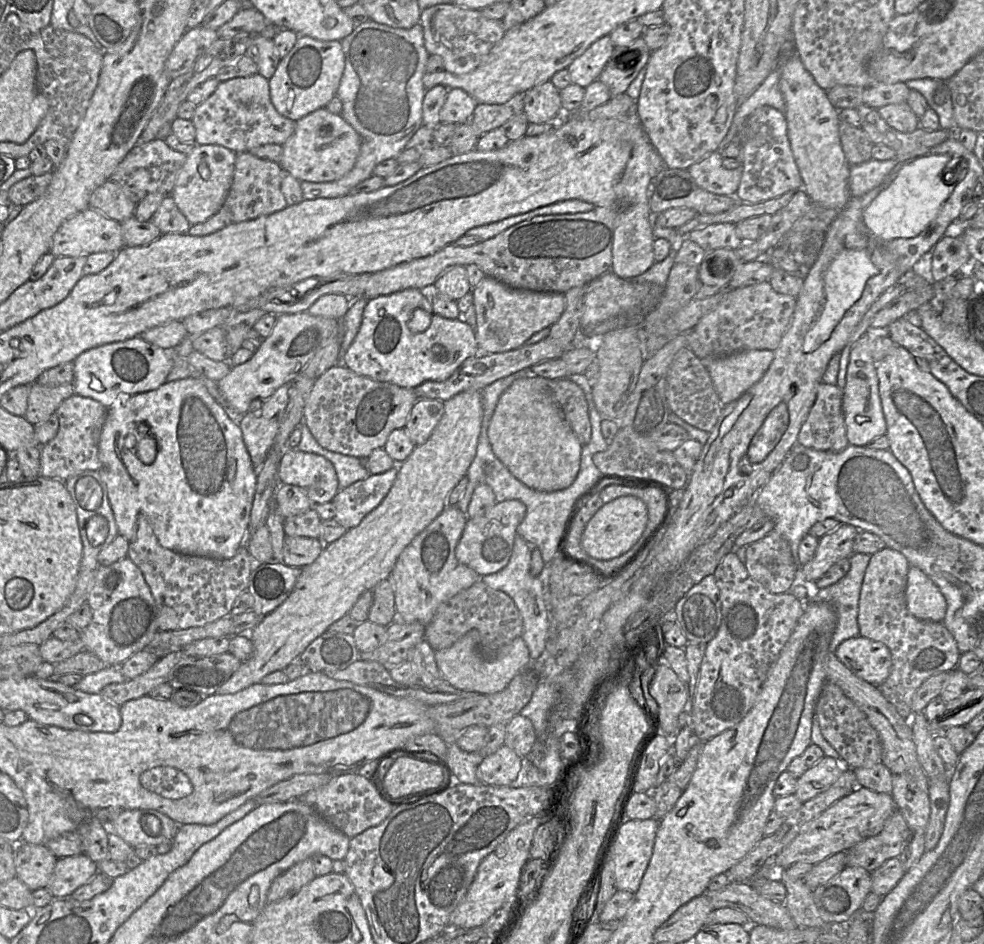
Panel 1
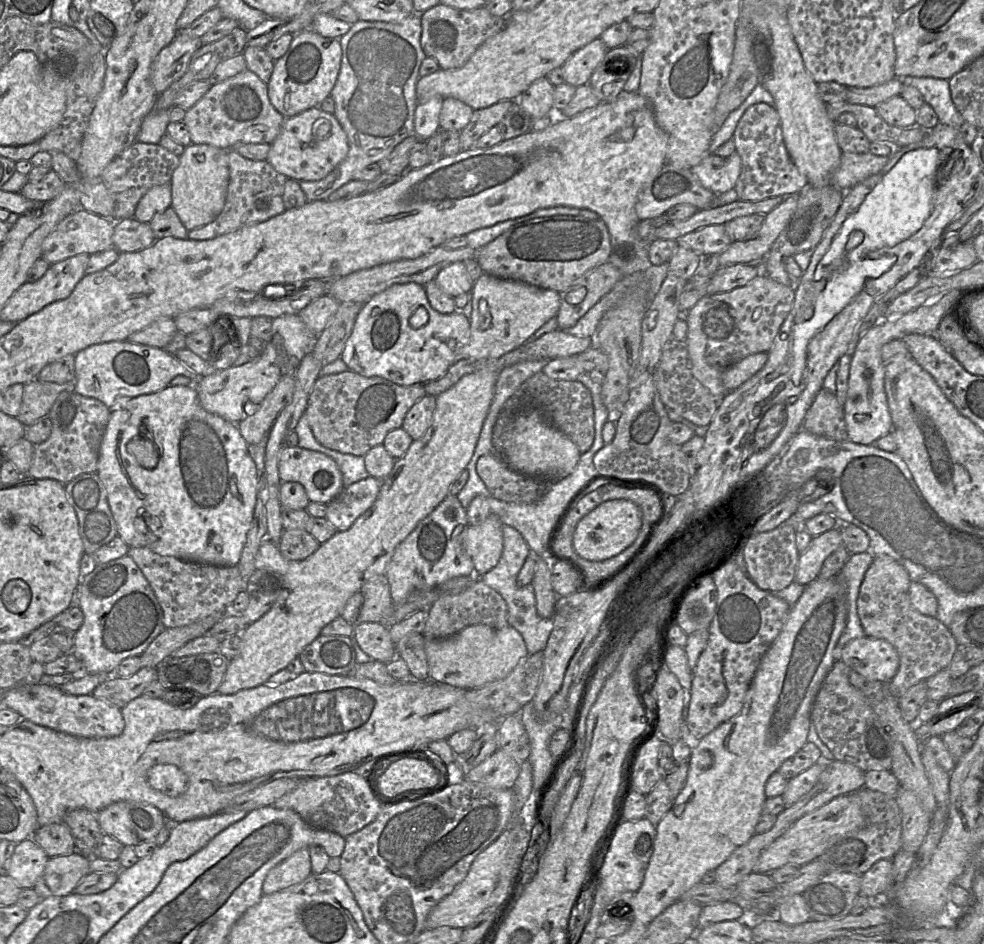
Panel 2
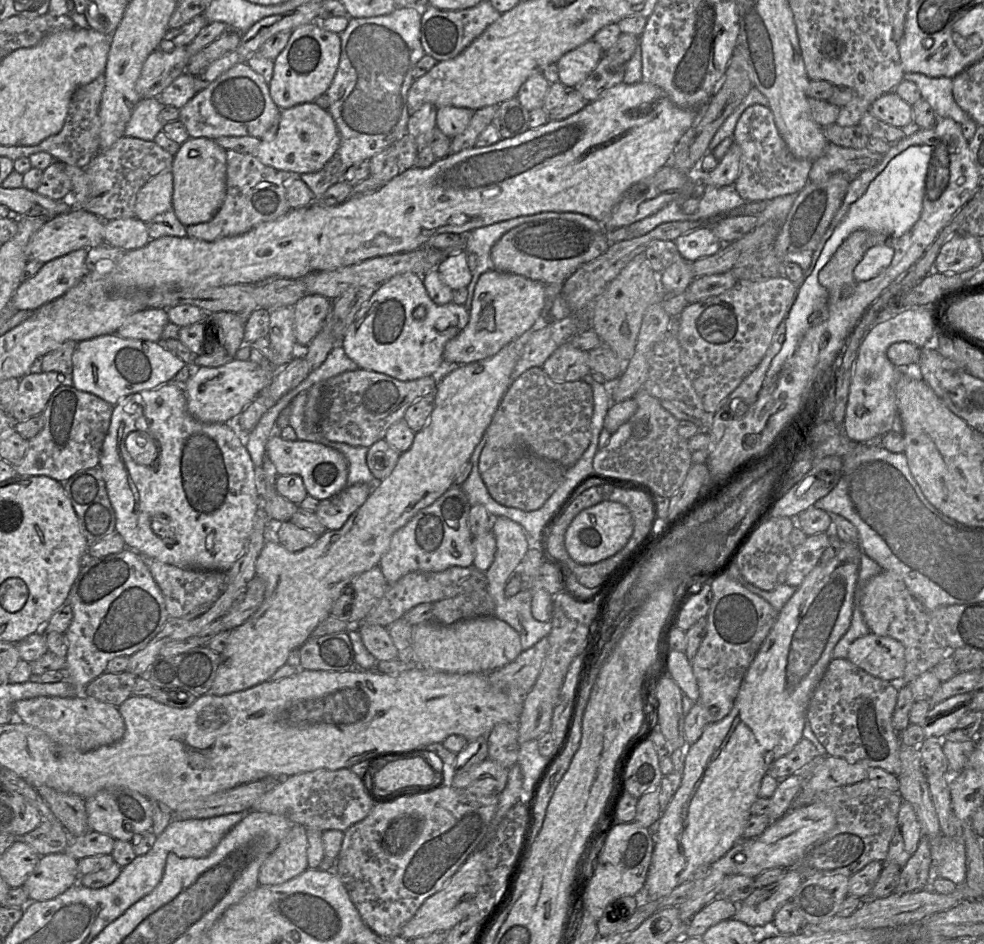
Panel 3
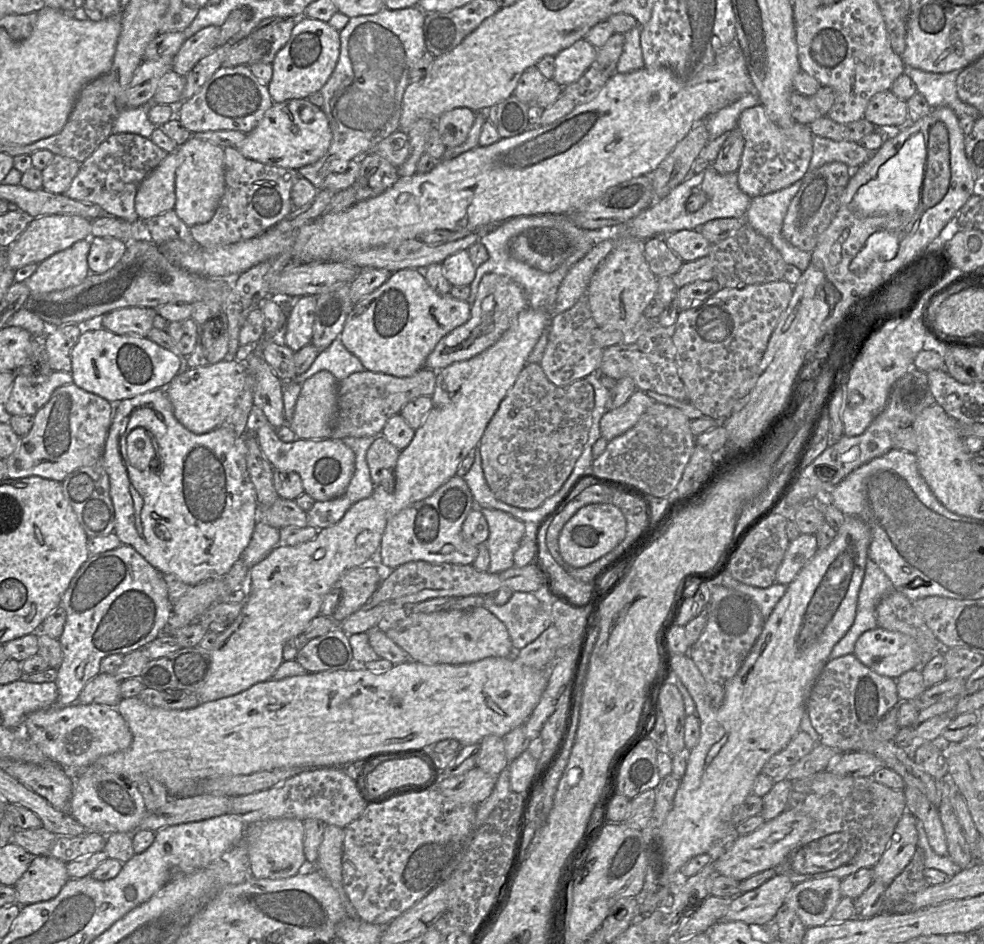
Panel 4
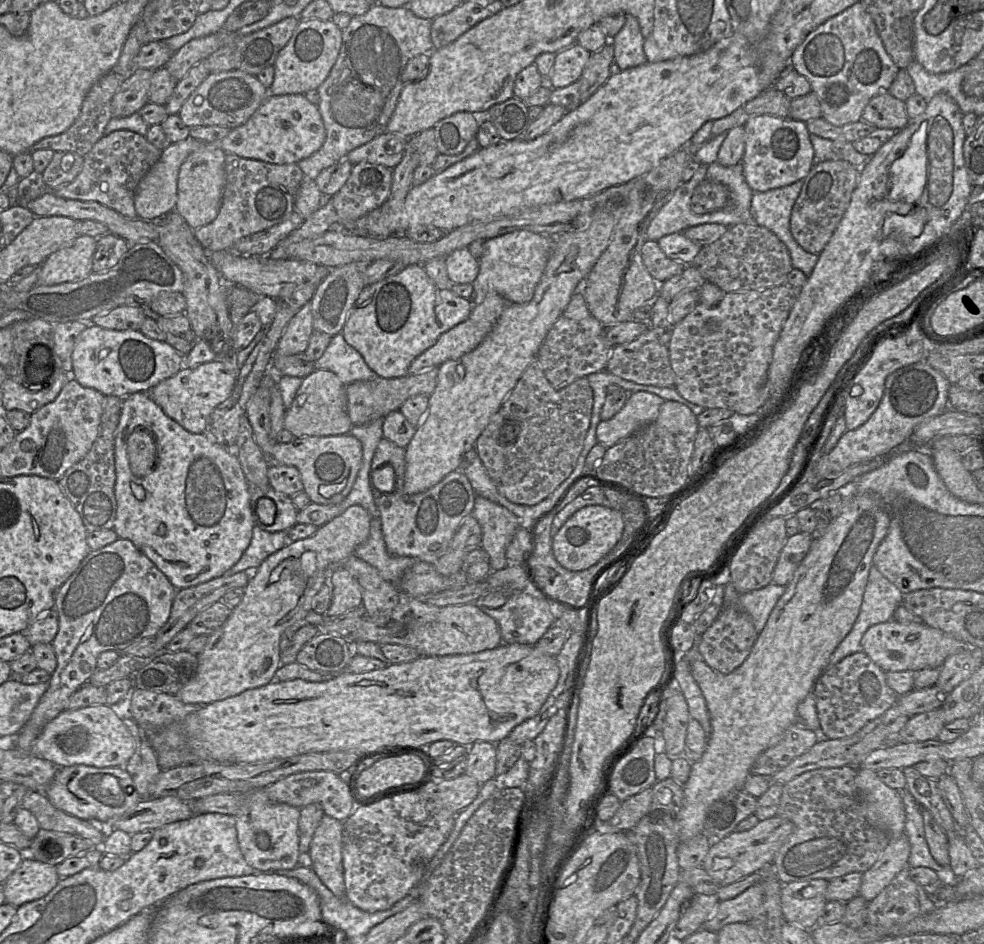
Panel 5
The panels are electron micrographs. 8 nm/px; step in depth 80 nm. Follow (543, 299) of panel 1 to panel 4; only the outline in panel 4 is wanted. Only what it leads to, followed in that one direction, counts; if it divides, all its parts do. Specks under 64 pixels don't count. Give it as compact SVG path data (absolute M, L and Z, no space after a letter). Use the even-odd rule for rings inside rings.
M495 273L485 274L470 311L468 321L444 336L427 357L425 368L440 371L460 361L469 360L482 353L510 328L520 312L528 308L528 300L523 289L510 278Z

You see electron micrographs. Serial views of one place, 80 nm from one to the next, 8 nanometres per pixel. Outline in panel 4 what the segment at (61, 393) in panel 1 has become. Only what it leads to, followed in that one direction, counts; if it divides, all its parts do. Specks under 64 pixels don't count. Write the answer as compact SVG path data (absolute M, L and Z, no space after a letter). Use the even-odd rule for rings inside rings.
M53 371L48 380L41 384L33 384L27 377L17 374L11 394L1 408L2 414L34 416L49 401L58 387L72 382L72 371Z

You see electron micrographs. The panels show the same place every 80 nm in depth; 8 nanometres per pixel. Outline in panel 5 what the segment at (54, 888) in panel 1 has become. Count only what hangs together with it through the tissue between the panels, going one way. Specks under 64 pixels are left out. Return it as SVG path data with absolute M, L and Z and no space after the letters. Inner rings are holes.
M25 855L19 867L2 884L5 901L18 908L43 898L57 885L59 879L56 866Z

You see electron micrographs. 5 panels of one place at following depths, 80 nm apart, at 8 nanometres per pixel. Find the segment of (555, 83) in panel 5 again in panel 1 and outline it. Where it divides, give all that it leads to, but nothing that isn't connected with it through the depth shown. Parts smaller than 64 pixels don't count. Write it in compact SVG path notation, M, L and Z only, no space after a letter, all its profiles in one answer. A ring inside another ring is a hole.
M609 35L594 42L567 68L571 82L586 88L596 81L610 59L614 48Z

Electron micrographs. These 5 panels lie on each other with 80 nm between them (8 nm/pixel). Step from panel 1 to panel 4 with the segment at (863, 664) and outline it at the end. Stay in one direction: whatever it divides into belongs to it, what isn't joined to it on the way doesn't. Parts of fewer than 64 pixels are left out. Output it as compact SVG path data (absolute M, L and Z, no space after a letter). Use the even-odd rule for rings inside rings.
M878 626L857 639L852 654L874 672L892 679L921 667L921 650L914 638Z

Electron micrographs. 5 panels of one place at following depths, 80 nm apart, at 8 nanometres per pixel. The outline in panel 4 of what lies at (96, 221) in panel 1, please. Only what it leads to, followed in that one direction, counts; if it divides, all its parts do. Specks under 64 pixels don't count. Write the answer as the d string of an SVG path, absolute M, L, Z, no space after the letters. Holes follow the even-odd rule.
M47 215L34 218L23 233L5 249L9 266L16 271L31 263L39 264L80 240L90 239L92 237L91 221L77 215Z

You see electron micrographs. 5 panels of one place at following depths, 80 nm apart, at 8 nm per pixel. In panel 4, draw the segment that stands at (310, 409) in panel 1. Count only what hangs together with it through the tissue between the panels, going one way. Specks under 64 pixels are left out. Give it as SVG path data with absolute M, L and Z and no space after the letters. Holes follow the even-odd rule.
M423 368L410 377L400 378L364 370L339 381L338 413L330 439L381 435L386 422L392 416L400 414L408 402L420 396L432 396L438 372Z

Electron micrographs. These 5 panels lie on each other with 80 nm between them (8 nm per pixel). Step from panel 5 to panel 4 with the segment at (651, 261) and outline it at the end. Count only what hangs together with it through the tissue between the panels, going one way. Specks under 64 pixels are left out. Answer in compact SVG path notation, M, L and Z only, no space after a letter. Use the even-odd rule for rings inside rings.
M653 237L645 240L644 251L651 271L658 278L671 277L684 264L682 259L670 250L662 237Z

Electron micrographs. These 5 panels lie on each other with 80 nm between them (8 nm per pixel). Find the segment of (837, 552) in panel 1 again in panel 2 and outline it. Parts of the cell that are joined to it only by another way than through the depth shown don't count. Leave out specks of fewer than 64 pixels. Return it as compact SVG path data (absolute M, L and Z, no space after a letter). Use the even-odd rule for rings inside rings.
M839 526L813 537L808 548L799 555L794 582L806 586L817 579L825 559L842 545Z

